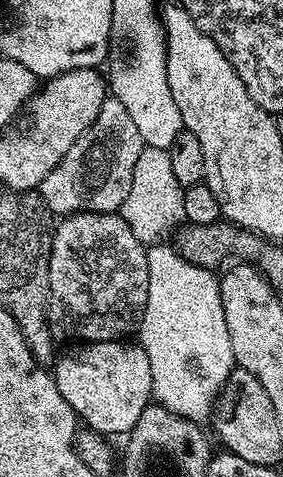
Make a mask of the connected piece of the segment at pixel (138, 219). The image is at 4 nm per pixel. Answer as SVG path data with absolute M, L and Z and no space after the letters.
M144 145L137 160L131 178L131 189L127 199L120 208L120 216L131 228L137 239L146 244L153 244L160 241L165 234L170 234L185 222L185 213L183 212L184 187L179 184L179 180L172 171L171 158L168 150L151 148Z

